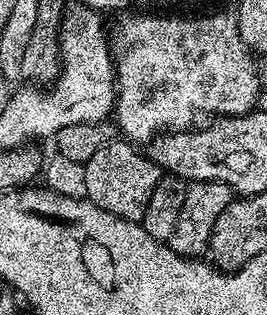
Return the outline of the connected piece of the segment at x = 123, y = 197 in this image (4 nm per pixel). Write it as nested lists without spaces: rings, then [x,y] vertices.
[[[113,139],[110,143],[106,143],[106,147],[99,149],[96,154],[90,155],[90,159],[84,162],[84,170],[86,171],[87,200],[102,207],[102,211],[106,211],[110,215],[140,223],[144,220],[146,203],[150,203],[150,194],[153,193],[154,187],[158,187],[162,169],[152,160],[151,156],[145,152],[144,154],[139,153],[136,149],[139,148],[127,139]]]

